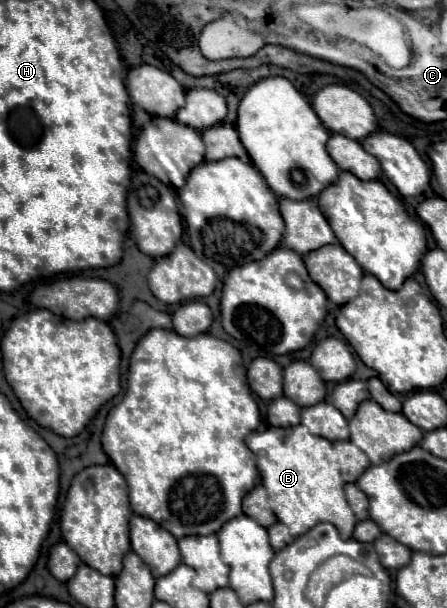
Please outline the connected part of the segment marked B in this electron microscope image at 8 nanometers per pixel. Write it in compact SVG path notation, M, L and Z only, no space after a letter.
M269 427L263 433L253 431L247 437L247 447L255 453L263 487L267 489L271 509L277 519L287 525L293 537L305 535L317 523L333 523L343 539L349 539L355 529L355 515L347 505L337 461L337 451L331 441L309 433L307 427Z

